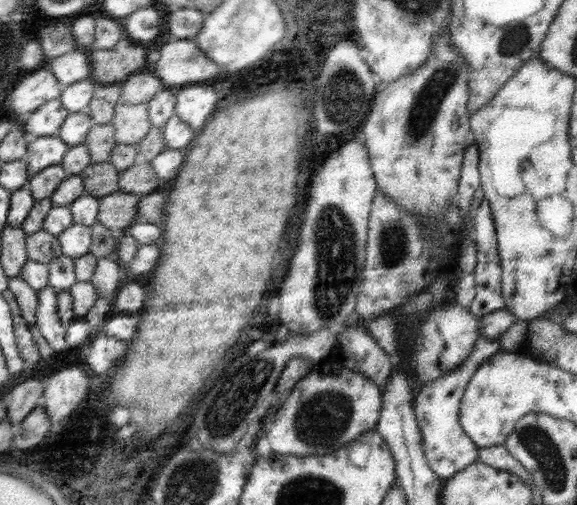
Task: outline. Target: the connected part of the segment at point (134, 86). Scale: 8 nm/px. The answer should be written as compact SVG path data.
M147 69L132 74L125 82L118 84L120 88L119 103L129 105L147 104L148 101L167 87Z

